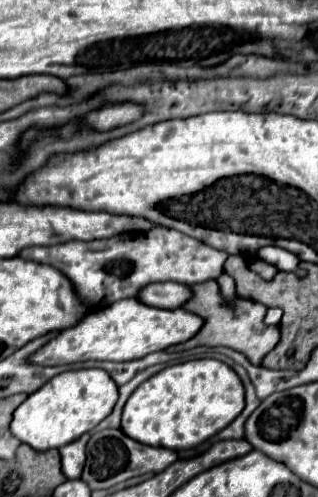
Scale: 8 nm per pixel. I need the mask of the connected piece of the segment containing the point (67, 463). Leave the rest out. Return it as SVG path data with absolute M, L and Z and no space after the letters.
M81 435L77 441L63 445L59 449L61 453L61 465L63 465L63 473L67 479L77 479L81 475L83 463L85 463L85 445L89 441L89 435Z

